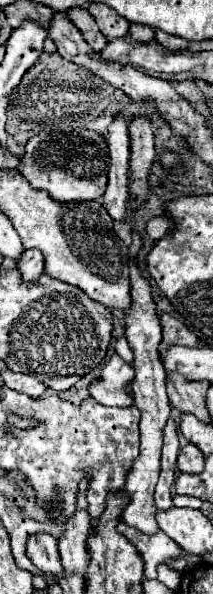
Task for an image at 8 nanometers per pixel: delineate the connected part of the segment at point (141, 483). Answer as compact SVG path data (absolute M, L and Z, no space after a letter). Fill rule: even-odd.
M130 266L130 280L132 280L132 306L126 312L126 338L130 348L134 350L134 370L136 378L132 384L134 390L134 406L142 412L140 418L140 456L136 458L128 478L126 486L122 488L128 504L122 510L120 520L128 526L142 530L146 534L156 534L160 528L156 524L156 504L154 504L154 486L158 482L160 472L160 450L162 450L162 428L170 416L170 402L166 396L166 370L160 362L160 342L162 342L162 330L160 320L156 314L156 306L150 296L150 284L140 276L136 266Z

